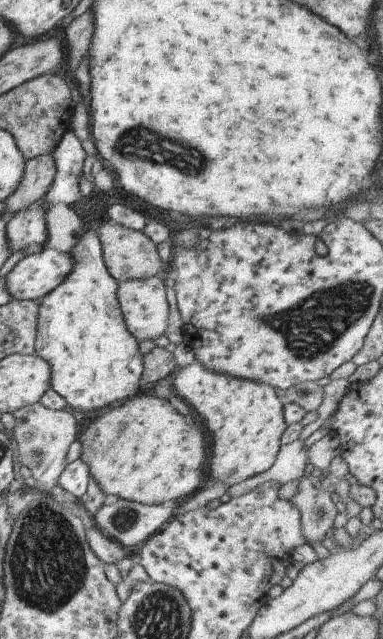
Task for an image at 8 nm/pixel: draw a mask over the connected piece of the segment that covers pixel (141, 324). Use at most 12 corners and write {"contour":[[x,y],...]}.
{"contour":[[164,275],[118,282],[128,332],[139,343],[166,334]]}

